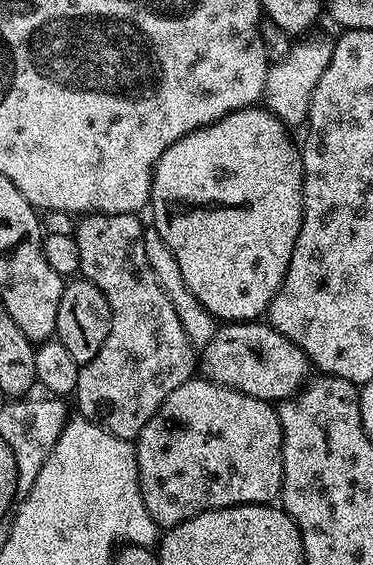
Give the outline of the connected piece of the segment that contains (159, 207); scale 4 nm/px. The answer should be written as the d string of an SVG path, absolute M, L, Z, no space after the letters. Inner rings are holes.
M263 106L239 108L174 142L152 171L151 223L178 258L190 294L217 321L252 322L263 317L288 273L304 221L304 157L288 132Z

